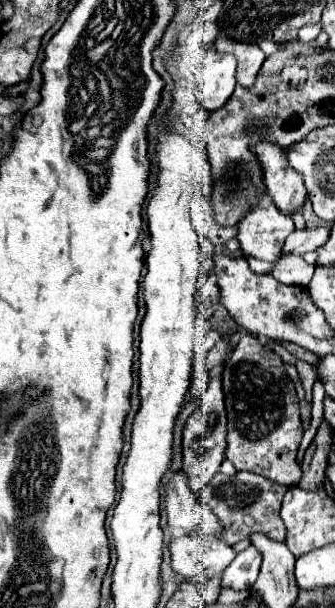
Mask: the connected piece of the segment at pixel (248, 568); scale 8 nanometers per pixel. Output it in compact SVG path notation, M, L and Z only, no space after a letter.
M254 545L246 547L236 555L236 561L224 571L220 589L228 589L228 587L234 591L250 589L258 577L260 563L262 563L262 555L258 553L258 549Z

